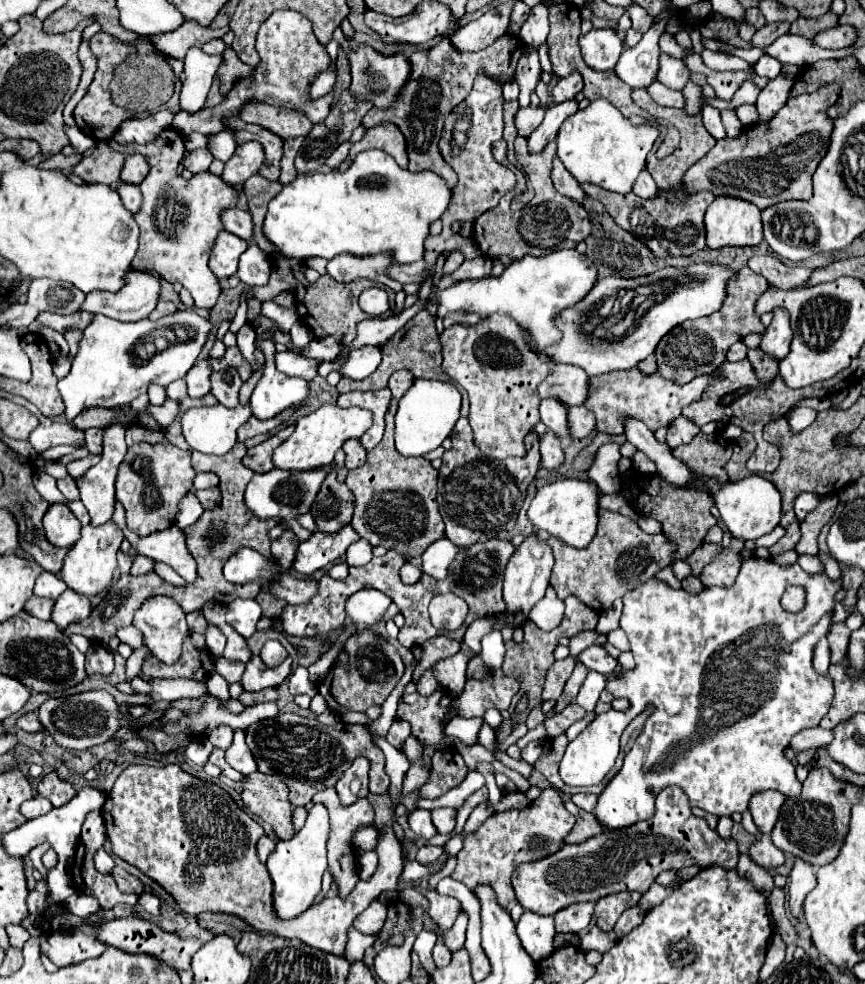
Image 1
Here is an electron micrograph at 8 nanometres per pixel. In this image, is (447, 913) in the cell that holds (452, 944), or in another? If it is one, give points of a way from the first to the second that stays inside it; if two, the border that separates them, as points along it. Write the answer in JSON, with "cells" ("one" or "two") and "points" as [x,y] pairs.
{"cells":"two","points":[[443,932],[451,930],[452,926],[455,924],[455,921],[457,920],[457,917],[463,911]]}

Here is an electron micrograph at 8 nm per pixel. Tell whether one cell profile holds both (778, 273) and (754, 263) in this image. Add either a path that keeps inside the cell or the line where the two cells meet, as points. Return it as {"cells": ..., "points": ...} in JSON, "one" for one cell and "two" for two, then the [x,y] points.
{"cells":"one","points":[[765,270]]}

